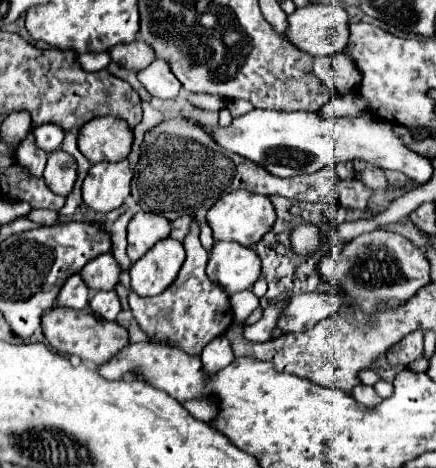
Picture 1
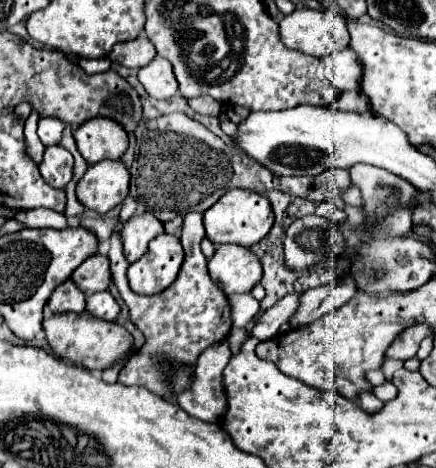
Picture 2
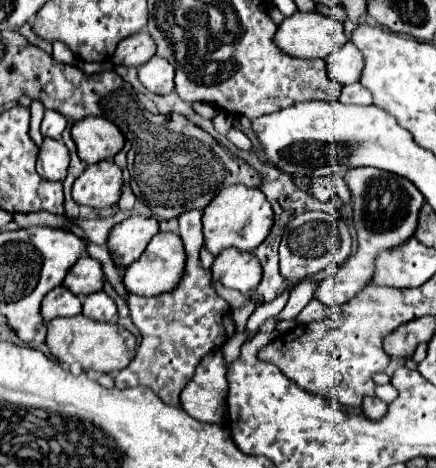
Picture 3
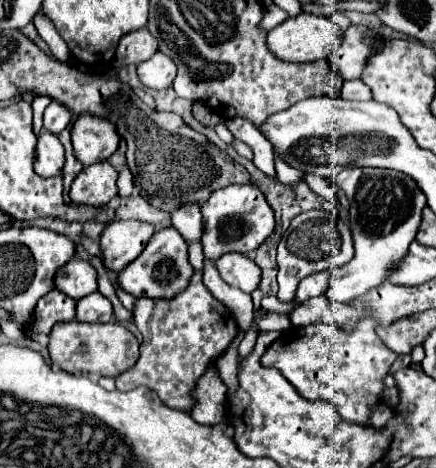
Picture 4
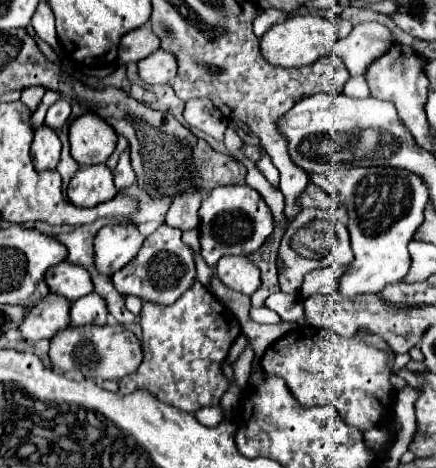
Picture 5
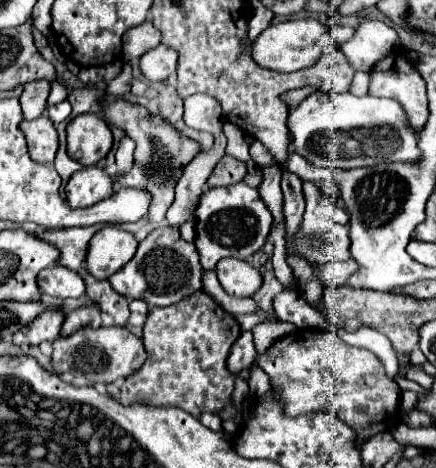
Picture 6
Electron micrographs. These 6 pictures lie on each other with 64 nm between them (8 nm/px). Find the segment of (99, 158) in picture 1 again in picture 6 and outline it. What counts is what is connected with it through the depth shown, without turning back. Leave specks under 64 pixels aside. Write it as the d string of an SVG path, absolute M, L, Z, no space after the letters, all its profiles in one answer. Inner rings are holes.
M80 114L66 126L66 150L72 160L92 166L104 160L112 148L112 132L98 114Z

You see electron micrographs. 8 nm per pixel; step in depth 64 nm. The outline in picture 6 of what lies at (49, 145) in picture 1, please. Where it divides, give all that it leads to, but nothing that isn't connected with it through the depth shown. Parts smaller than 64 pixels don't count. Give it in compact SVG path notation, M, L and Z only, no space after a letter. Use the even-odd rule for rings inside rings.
M62 100L60 104L50 106L50 108L48 108L48 116L50 116L50 120L52 120L54 124L66 120L66 118L70 116L70 102L68 102L68 100Z

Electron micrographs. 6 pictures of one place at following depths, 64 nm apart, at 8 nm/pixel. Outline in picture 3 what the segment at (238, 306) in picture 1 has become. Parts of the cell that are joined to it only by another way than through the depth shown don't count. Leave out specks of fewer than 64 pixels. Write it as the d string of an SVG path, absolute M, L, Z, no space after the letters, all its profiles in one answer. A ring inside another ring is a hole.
M250 300L244 308L240 308L240 310L234 310L234 322L236 322L236 330L240 330L240 332L244 332L244 326L246 326L246 320L248 320L248 316L254 312L254 302Z

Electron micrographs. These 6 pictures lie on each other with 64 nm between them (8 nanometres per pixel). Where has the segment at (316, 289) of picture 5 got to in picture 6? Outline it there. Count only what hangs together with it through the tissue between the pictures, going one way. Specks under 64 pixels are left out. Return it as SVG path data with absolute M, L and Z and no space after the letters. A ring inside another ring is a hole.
M346 260L344 264L332 262L332 264L326 264L322 270L318 270L316 276L320 278L320 282L326 288L338 288L340 284L346 284L348 276L352 276L354 270L356 270L356 262L354 260Z

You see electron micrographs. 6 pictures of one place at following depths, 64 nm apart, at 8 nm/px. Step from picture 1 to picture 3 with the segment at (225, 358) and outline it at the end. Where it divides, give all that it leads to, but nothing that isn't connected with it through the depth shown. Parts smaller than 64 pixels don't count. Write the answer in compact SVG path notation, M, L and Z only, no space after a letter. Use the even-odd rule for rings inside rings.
M216 350L208 354L190 384L182 390L180 400L182 408L196 418L198 422L224 422L226 418L226 394L228 394L228 380L226 368L222 360L222 352Z

